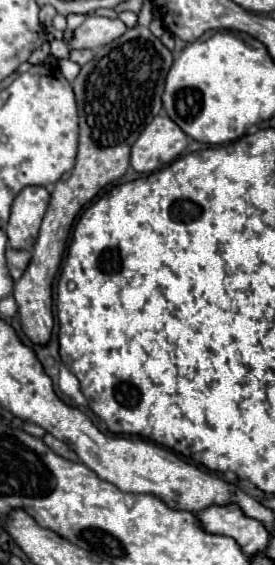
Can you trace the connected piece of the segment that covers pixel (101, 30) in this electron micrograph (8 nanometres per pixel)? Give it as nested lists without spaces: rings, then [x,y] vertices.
[[[88,16],[86,22],[74,30],[72,48],[90,48],[96,50],[110,40],[116,40],[126,32],[126,24],[120,18],[106,18],[106,16]]]

